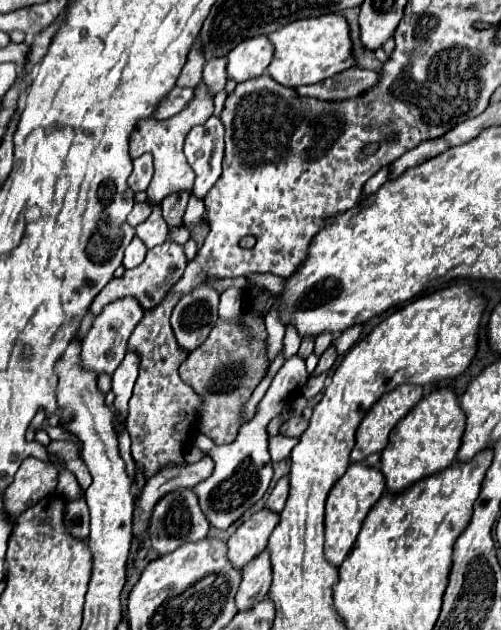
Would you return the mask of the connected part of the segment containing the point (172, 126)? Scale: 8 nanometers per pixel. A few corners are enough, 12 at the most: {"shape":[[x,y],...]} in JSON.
{"shape":[[200,82],[196,100],[168,120],[140,120],[130,156],[154,156],[150,204],[192,192],[186,134],[214,114]]}

